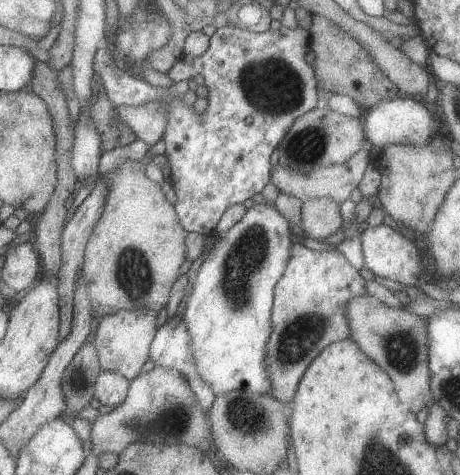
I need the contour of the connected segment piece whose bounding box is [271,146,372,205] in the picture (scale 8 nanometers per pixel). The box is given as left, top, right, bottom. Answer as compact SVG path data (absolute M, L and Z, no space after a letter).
M365 146L356 154L353 154L345 163L322 167L312 171L310 174L309 172L293 171L291 168L278 163L272 169L271 181L279 188L281 193L294 195L304 203L309 199L326 197L341 205L346 199L350 198L350 192L361 183L368 165L372 162L369 157L368 149Z

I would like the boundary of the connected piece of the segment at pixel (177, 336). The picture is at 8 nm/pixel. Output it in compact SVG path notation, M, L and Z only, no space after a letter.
M174 315L158 327L150 347L149 358L155 362L156 367L180 371L196 391L201 407L209 412L216 394L199 376L195 358L191 353L191 341L185 318Z

